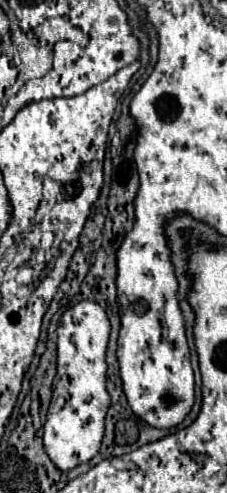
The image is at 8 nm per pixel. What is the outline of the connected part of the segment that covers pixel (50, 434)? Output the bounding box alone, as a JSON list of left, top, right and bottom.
[43,301,111,469]

